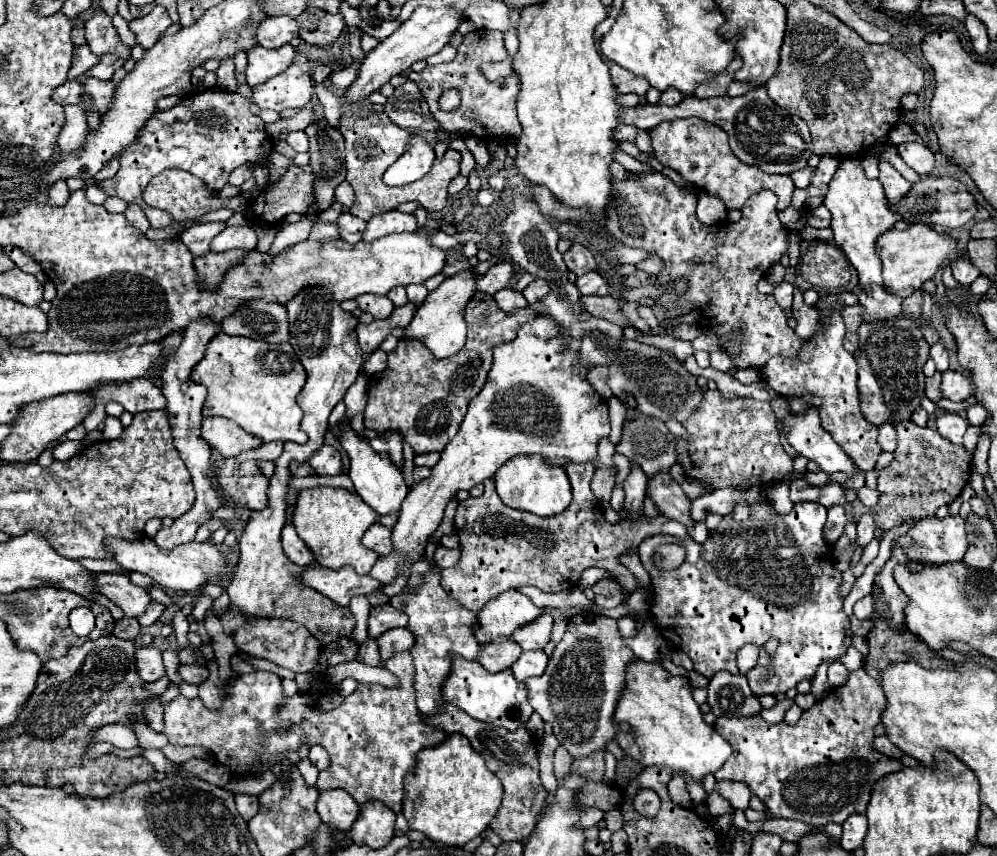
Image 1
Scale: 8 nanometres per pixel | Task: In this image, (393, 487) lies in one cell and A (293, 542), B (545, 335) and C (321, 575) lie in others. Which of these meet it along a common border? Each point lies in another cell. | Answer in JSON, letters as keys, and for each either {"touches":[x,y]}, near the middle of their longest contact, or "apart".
{"A":"apart","B":{"touches":[403,500]},"C":"apart"}

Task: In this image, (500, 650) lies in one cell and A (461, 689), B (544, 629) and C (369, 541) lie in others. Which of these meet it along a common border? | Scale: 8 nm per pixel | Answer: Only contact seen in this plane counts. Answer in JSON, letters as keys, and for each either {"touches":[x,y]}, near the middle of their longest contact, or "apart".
{"A":{"touches":[491,671]},"B":{"touches":[517,643]},"C":"apart"}

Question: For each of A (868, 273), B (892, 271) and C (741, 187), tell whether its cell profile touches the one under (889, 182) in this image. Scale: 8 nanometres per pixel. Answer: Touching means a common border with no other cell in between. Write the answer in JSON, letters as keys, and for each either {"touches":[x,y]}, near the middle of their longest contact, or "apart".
{"A":{"touches":[883,189]},"B":"apart","C":"apart"}

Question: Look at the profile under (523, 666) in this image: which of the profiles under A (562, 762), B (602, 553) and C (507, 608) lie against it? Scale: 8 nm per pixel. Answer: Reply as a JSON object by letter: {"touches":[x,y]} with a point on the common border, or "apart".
{"A":"apart","B":"apart","C":"apart"}

